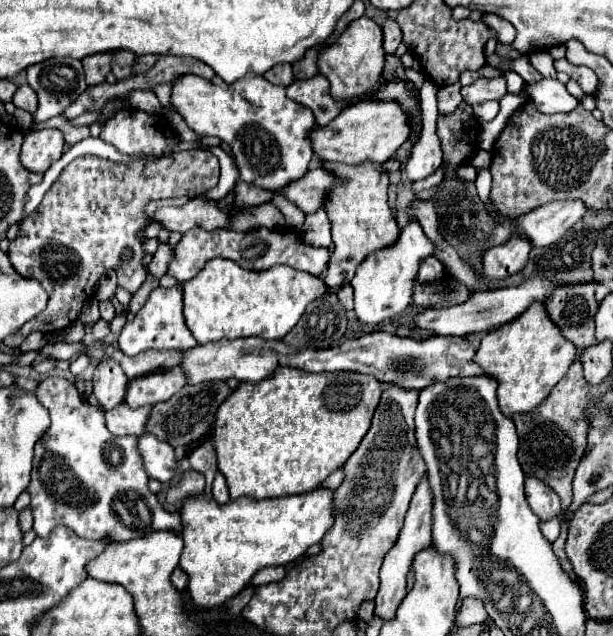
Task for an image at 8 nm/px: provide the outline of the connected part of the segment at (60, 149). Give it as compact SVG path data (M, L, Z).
M60 129L28 131L24 137L20 161L34 173L44 173L64 153L64 135Z

